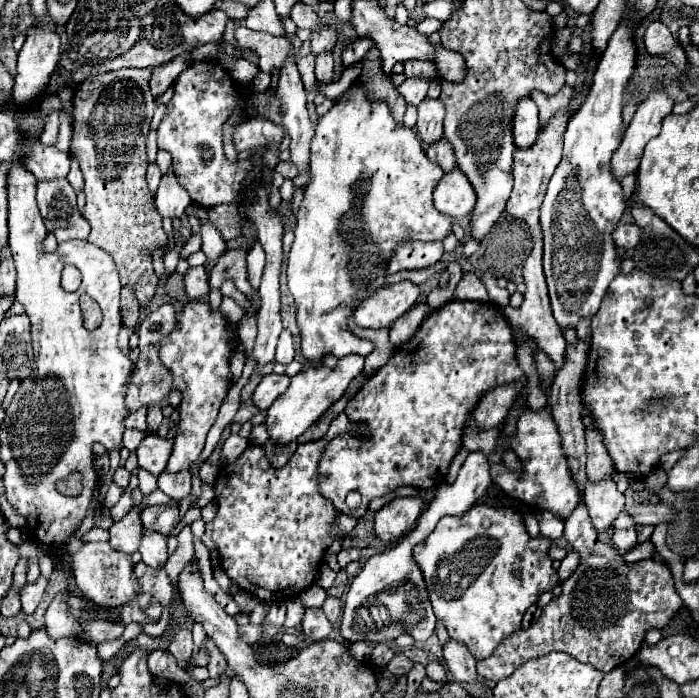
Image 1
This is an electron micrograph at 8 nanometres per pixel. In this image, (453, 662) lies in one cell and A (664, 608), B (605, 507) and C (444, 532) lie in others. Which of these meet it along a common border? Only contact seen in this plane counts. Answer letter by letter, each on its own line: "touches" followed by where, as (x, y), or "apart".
A: touches (476, 667)
B: apart
C: touches (466, 648)

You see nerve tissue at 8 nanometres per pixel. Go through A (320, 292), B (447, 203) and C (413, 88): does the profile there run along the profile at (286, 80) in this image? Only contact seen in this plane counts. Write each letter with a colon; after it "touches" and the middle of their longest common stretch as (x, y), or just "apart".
A: touches (310, 148)
B: apart
C: apart

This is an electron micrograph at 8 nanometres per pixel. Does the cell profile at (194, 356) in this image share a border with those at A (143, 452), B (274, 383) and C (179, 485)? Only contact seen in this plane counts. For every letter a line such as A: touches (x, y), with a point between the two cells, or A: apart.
A: touches (169, 455)
B: apart
C: touches (177, 471)

